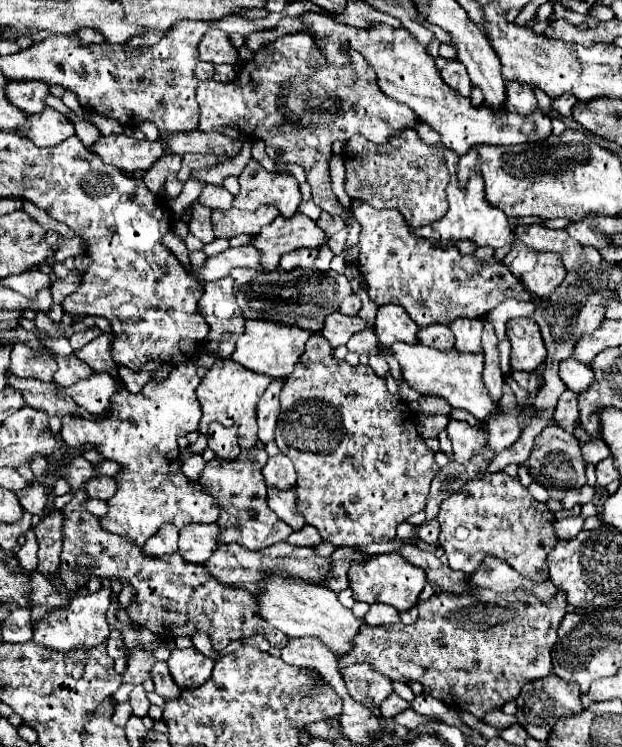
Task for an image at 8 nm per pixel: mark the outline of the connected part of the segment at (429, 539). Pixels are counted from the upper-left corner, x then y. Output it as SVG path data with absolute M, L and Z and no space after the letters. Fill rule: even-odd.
M436 519L418 527L420 541L424 541L428 545L434 545L434 547L438 547L438 533L440 533L440 529L438 529L438 521Z

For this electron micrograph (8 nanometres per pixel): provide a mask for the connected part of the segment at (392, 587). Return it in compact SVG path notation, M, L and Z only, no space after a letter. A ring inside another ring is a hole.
M400 553L374 555L372 559L368 559L368 563L356 563L356 567L352 567L348 575L350 575L350 589L354 591L356 601L364 601L370 605L386 603L398 611L412 609L418 603L418 595L426 585L424 569L406 561Z

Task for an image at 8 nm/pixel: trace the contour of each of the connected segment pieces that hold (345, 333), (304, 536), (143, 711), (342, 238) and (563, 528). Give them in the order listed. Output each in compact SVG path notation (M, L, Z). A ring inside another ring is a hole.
M332 313L326 317L320 335L324 335L332 347L340 347L340 345L346 345L346 341L362 327L364 323L358 317L346 317L342 313Z
M304 527L300 531L294 531L290 537L288 537L288 543L296 543L296 545L318 545L322 539L320 539L320 533L314 529L314 527Z
M142 685L134 687L134 691L130 693L130 705L132 705L132 711L134 711L136 717L146 717L146 715L148 715L150 701L148 701L146 691L142 689Z
M344 227L342 230L332 235L332 237L330 237L330 239L328 240L328 244L334 255L342 254L347 235L348 235L348 228Z
M566 517L556 521L556 533L560 539L574 539L584 527L584 517Z

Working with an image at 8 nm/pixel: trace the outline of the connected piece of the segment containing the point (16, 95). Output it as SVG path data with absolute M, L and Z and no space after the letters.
M28 79L28 81L8 81L6 87L6 99L18 107L20 111L24 111L26 115L32 113L40 113L46 109L44 105L44 97L50 93L48 85L44 81L36 81L36 79Z

